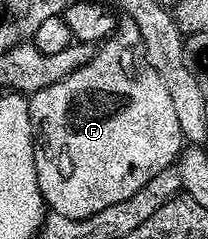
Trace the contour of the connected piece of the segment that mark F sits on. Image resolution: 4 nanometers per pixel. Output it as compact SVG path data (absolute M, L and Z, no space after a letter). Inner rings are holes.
M128 16L121 20L114 41L112 37L101 42L88 64L60 79L60 83L52 83L52 87L44 87L28 97L30 126L34 129L34 166L42 199L49 212L68 219L91 217L104 211L104 207L112 207L112 203L132 199L154 173L171 168L184 147L171 96L156 71L144 64L140 28ZM90 79L139 79L141 87L148 89L148 97L118 85L93 85Z

